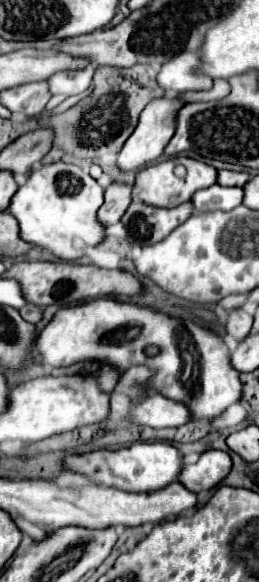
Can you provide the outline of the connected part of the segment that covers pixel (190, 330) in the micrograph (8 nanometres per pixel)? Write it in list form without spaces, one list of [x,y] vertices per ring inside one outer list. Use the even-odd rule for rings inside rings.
[[[98,298],[74,308],[60,308],[38,334],[36,350],[42,366],[52,368],[96,360],[108,362],[120,376],[124,376],[130,366],[146,366],[154,370],[154,376],[146,382],[144,390],[160,392],[170,400],[182,402],[194,420],[212,420],[234,402],[240,402],[242,396],[240,374],[230,366],[228,348],[222,338],[192,320],[168,318],[150,308],[116,302],[112,298]],[[142,340],[160,346],[160,354],[148,358],[142,350]]]

